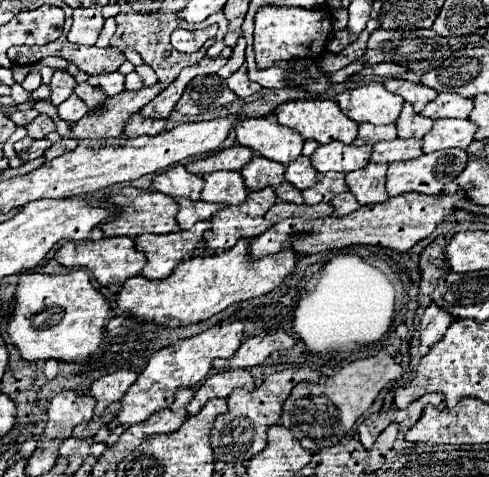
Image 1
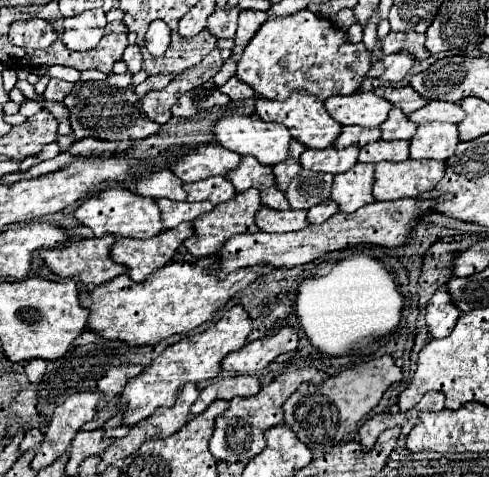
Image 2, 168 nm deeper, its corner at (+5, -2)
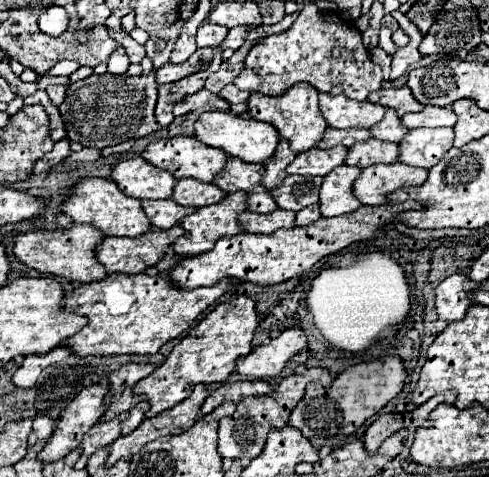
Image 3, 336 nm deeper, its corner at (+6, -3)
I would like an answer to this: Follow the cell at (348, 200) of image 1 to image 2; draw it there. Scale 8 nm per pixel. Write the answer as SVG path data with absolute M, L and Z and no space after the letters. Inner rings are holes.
M326 200L326 202L322 202L322 204L318 204L318 206L314 206L314 208L308 210L308 220L310 220L312 224L322 224L322 222L326 222L330 216L334 216L338 210L340 210L340 208L336 206L336 202Z

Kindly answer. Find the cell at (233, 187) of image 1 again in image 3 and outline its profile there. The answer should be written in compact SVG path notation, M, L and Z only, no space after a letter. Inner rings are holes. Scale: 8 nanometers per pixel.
M181 179L173 187L173 201L179 205L189 205L189 207L207 207L215 205L225 197L223 191L219 191L217 185L213 183L203 183L197 179Z

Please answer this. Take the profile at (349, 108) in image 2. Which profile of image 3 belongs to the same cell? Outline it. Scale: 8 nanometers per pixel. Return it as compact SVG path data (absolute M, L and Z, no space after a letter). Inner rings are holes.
M319 93L319 107L327 125L335 129L369 129L379 123L385 115L385 107L373 105L369 101L355 101L345 95Z

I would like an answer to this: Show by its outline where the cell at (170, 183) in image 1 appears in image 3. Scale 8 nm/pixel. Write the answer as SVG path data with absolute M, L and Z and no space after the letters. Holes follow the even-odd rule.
M143 157L121 159L111 171L111 181L135 199L167 199L173 195L175 185L175 177L169 171L145 163Z

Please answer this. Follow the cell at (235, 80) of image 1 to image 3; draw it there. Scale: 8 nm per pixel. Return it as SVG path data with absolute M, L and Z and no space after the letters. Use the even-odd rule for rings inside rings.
M231 83L231 85L227 85L225 89L221 89L219 97L225 99L225 101L229 101L229 103L243 103L243 101L247 101L249 91L241 91L241 89L237 89L237 87Z

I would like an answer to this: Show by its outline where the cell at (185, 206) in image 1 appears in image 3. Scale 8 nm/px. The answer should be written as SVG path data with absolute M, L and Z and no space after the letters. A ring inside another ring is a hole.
M159 199L159 201L141 201L143 211L147 213L149 221L157 229L171 229L173 225L179 223L181 217L193 213L193 207L183 207L177 205L173 199Z

